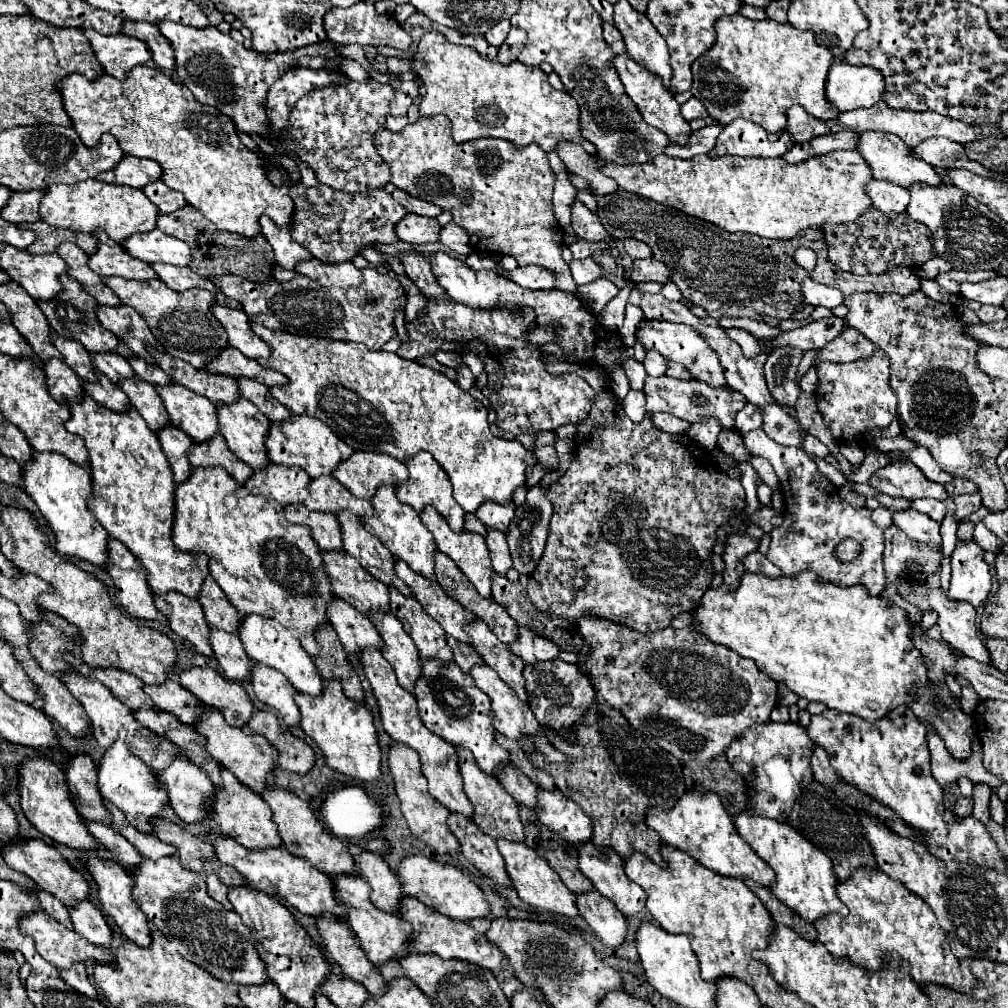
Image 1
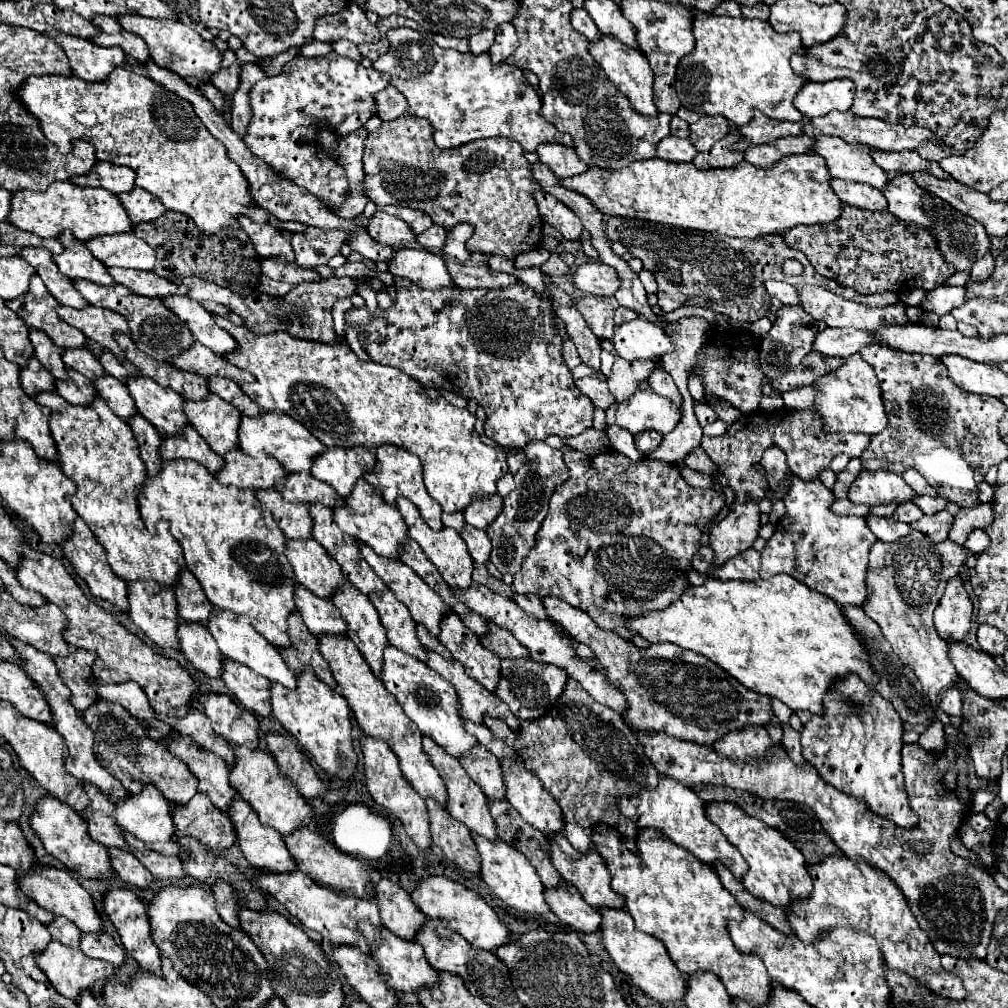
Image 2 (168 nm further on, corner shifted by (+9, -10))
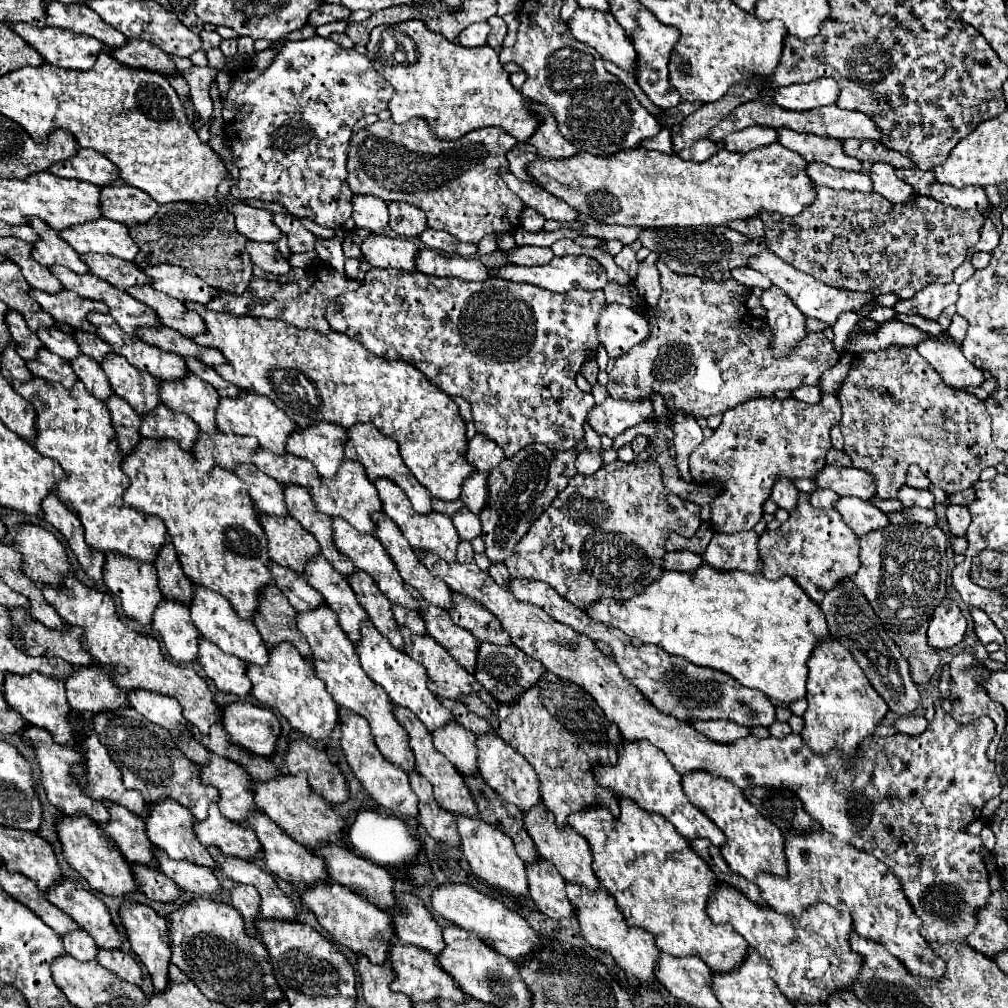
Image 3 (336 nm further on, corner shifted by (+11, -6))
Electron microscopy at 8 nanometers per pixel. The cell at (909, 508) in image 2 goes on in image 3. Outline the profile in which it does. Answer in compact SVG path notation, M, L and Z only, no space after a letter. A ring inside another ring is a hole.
M875 496L871 502L873 502L877 508L881 508L885 514L889 514L889 512L897 512L897 510L903 510L903 506L901 506L901 502L899 502L897 498L895 498L895 500L883 500L883 502L881 502L881 498Z

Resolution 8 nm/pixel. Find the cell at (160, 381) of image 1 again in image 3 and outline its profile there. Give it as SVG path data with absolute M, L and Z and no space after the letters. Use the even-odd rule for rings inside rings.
M77 330L73 336L75 336L75 340L77 340L81 352L87 354L87 356L91 356L91 358L97 360L97 362L103 362L105 356L111 354L111 346L109 346L105 340L97 338L97 334L89 334L89 332Z

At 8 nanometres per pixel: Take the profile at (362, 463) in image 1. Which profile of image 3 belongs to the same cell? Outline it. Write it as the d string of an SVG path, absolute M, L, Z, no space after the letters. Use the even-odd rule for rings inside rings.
M321 422L313 428L291 434L287 452L309 460L323 478L333 478L341 462L345 462L345 442L347 430L343 430L341 426Z

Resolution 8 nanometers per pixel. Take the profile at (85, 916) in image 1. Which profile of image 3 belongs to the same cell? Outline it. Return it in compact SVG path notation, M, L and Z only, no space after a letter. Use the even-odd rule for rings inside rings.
M99 948L97 950L97 958L95 958L101 966L105 966L107 970L113 970L117 976L121 976L123 980L141 986L141 968L135 962L135 958L129 952L123 950L105 950Z

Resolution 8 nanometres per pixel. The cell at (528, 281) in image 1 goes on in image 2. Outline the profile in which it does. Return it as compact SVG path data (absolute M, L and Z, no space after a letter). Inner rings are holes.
M455 260L447 262L447 272L451 274L451 280L455 286L459 288L503 288L503 286L511 286L517 282L515 276L511 274L503 274L503 272L495 272L491 268L487 268L485 264L477 264L477 266L465 266L459 264Z

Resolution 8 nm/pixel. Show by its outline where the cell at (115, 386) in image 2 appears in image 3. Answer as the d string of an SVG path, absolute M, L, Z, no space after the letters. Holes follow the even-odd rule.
M81 354L79 358L75 358L71 362L77 378L85 384L85 388L95 396L95 398L109 398L109 394L113 394L113 388L109 386L109 380L105 378L103 370L101 370L101 364L99 362L93 362L93 358Z

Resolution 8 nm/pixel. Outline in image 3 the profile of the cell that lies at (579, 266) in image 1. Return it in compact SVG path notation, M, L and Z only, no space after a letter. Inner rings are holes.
M515 246L513 250L509 250L509 260L521 266L543 266L545 262L551 262L553 256L555 254L551 248L539 246Z

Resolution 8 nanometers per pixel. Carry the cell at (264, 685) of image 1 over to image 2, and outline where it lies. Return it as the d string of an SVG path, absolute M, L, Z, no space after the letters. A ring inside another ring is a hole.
M223 658L223 672L221 672L221 680L225 682L225 686L231 690L231 694L239 700L239 704L249 710L255 712L259 716L269 716L271 712L271 704L269 704L269 688L271 682L259 674L255 674L253 670L249 670L247 666L233 662L231 658Z

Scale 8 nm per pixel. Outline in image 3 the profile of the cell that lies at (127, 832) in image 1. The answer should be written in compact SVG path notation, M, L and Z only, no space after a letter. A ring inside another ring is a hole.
M153 848L153 854L159 870L191 896L217 896L221 892L221 884L209 868L185 860L173 860L165 854L165 850Z

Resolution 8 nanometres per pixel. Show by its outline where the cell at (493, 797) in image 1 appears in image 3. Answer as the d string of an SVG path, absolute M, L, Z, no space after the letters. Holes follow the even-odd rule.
M395 706L395 716L397 720L405 726L405 730L409 732L409 746L411 750L415 752L415 760L417 760L417 772L421 776L425 776L431 784L433 784L433 794L435 794L435 800L441 808L449 810L451 814L461 814L461 816L479 816L477 814L477 806L473 802L473 796L469 794L469 788L463 780L463 774L457 772L457 768L441 754L435 750L433 746L433 740L431 740L431 734L425 730L425 724L417 720L417 716L413 716L413 712L401 708L401 706Z

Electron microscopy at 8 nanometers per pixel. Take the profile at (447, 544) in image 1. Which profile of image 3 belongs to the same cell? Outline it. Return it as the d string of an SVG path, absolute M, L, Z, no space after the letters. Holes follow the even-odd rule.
M387 478L375 480L375 488L377 488L379 498L383 502L383 512L403 530L405 538L409 540L409 544L415 550L425 552L425 554L433 552L433 554L441 556L445 562L449 562L449 564L457 560L457 546L459 546L461 540L459 540L459 534L457 534L457 530L455 530L455 526L453 526L453 522L451 522L451 518L447 514L437 514L437 512L431 512L427 516L417 514L413 510L413 506L411 506L409 498L403 494L403 490L395 482L391 482Z

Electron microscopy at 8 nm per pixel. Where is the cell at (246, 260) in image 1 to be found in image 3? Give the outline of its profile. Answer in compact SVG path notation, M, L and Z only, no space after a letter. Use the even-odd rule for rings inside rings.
M191 202L165 204L159 206L157 214L149 222L131 226L129 234L139 246L135 262L141 268L177 264L205 278L207 284L233 294L243 294L243 290L253 280L253 262L245 250L247 238L237 234L231 212L211 210L209 206Z

